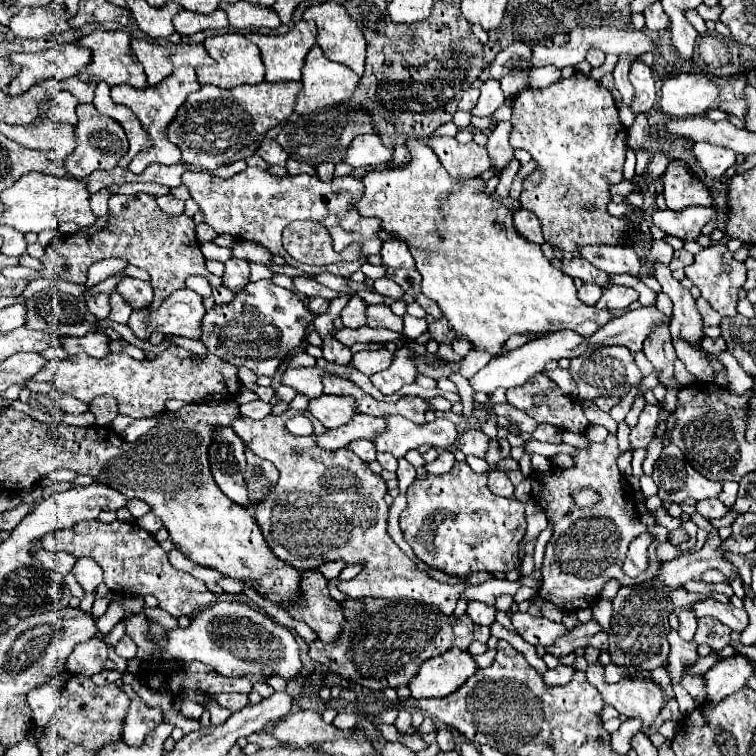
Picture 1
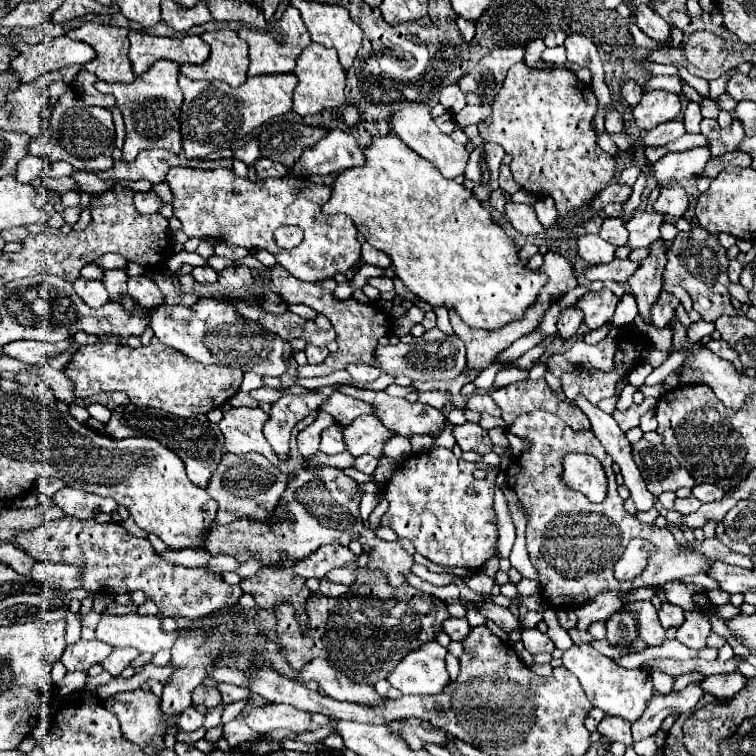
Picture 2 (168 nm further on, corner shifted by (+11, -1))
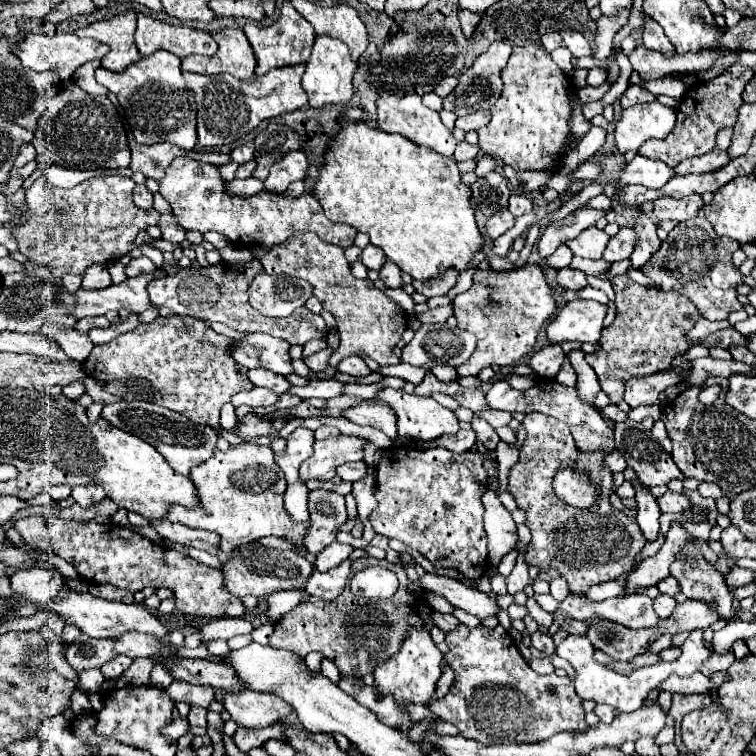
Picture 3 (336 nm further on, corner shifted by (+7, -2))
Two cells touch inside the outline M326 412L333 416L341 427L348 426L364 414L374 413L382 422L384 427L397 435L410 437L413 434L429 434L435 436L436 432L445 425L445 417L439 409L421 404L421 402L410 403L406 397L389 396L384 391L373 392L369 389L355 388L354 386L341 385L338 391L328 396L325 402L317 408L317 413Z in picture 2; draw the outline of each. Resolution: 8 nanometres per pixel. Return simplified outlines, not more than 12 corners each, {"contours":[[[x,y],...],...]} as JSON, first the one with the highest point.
{"contours":[[[350,385],[338,391],[371,404],[397,435],[429,434],[445,425],[439,409],[406,397]],[[337,391],[317,413],[333,416],[341,427],[373,413],[371,404]]]}

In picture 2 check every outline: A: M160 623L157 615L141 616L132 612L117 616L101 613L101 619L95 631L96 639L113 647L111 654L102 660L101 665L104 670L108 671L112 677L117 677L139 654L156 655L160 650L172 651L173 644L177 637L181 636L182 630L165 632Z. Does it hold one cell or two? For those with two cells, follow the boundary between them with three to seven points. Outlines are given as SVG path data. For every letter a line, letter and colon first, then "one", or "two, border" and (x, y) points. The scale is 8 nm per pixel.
A: two, border (113, 647), (130, 646), (139, 653)

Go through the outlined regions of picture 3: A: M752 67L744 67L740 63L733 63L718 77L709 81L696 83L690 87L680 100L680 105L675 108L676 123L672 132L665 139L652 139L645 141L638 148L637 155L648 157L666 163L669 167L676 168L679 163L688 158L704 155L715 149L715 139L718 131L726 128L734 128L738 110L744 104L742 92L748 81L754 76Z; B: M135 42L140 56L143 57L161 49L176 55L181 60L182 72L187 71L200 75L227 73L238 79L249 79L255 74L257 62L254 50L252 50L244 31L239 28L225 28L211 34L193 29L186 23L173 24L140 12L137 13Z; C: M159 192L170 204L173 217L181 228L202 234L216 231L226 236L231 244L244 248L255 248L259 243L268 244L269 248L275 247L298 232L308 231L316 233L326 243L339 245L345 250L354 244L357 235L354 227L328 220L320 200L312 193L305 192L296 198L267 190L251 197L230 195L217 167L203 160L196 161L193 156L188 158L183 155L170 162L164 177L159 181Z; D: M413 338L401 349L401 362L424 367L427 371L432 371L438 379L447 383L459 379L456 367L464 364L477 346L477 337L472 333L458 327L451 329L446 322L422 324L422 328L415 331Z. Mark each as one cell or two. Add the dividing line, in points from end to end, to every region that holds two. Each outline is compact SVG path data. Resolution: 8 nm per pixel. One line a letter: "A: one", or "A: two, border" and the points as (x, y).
A: one
B: two, border (213, 34), (212, 38), (217, 45), (214, 54), (187, 54), (180, 59)
C: one
D: two, border (455, 368), (450, 364), (436, 364), (431, 370)

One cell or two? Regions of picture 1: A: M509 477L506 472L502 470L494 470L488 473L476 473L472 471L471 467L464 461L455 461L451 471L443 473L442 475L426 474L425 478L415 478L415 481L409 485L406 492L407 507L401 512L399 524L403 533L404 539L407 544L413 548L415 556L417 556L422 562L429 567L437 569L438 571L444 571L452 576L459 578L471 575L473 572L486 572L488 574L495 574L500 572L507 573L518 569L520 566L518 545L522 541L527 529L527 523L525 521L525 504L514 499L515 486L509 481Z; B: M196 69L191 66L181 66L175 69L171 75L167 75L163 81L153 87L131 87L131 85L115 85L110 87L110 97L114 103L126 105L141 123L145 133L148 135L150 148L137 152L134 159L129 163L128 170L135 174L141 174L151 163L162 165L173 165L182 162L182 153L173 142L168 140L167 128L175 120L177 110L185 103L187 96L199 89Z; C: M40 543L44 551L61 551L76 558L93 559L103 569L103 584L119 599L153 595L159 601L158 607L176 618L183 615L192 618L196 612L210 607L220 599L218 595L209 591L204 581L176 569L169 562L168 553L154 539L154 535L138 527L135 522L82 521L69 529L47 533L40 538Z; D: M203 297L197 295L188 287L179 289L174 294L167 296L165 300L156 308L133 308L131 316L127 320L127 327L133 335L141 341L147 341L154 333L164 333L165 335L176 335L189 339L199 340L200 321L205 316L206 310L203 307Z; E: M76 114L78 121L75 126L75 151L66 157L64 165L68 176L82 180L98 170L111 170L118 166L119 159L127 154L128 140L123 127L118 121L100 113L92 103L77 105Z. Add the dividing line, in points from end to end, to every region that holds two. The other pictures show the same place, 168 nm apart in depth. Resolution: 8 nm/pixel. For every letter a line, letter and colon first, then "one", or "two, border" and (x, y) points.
A: two, border (488, 474), (487, 484), (493, 492), (501, 496), (513, 498)
B: one
C: one
D: one
E: one

